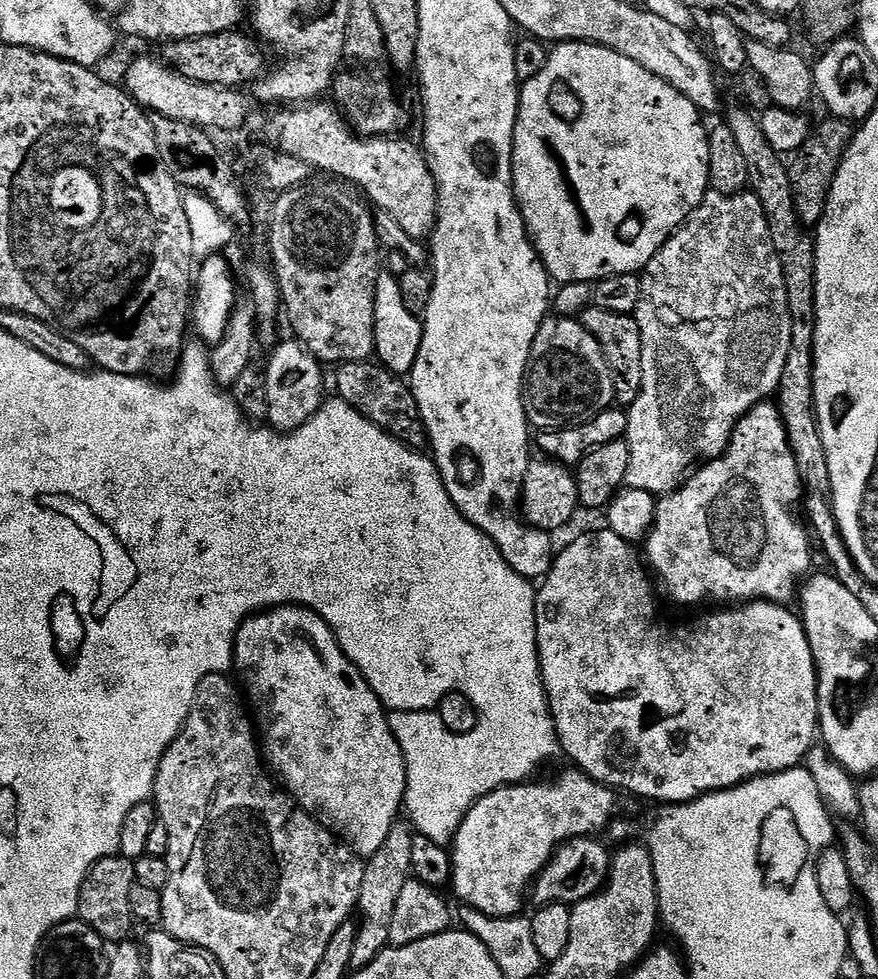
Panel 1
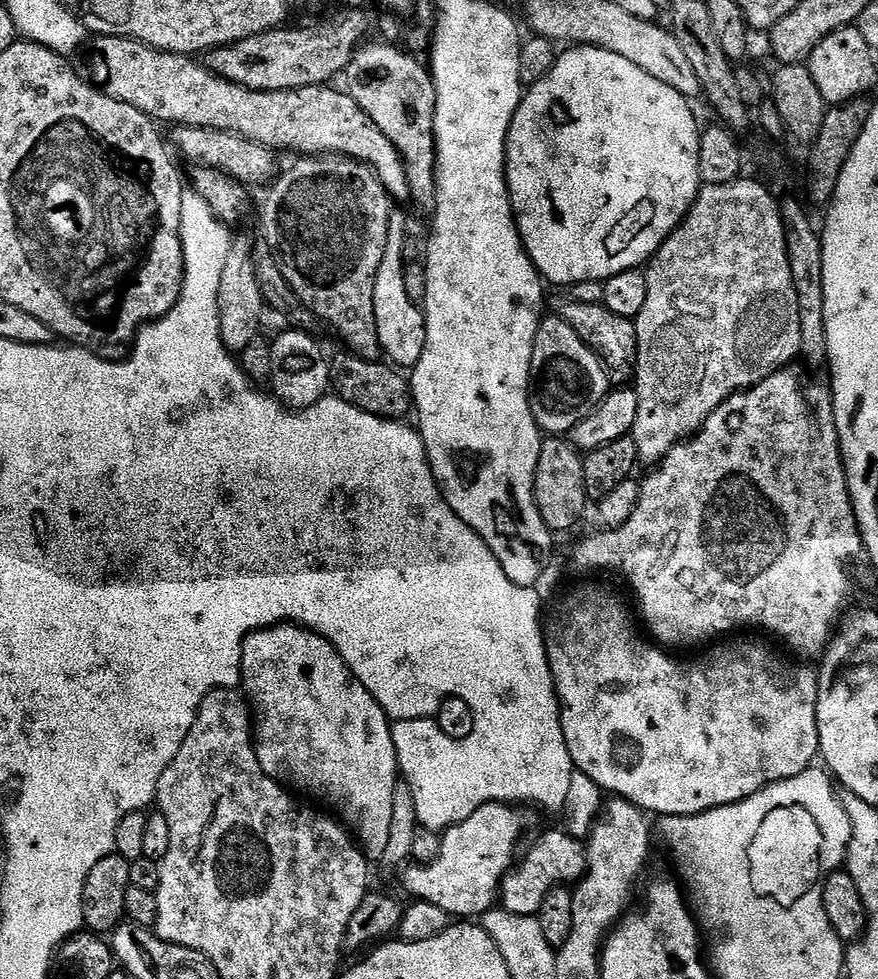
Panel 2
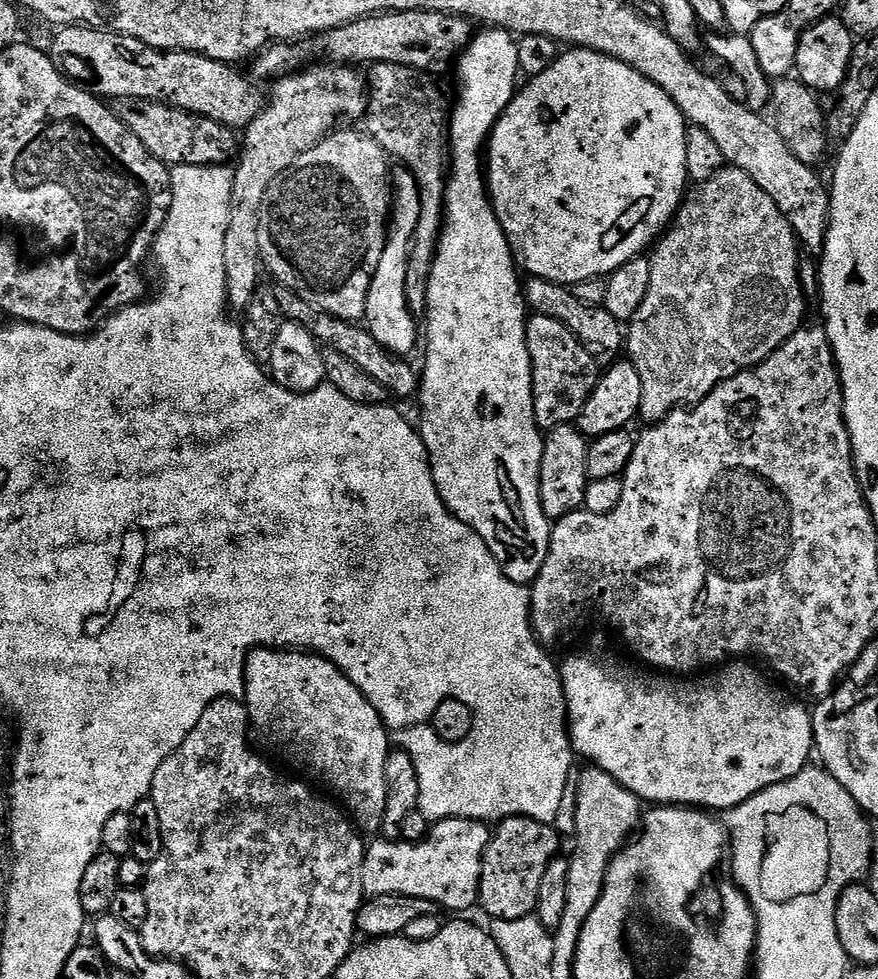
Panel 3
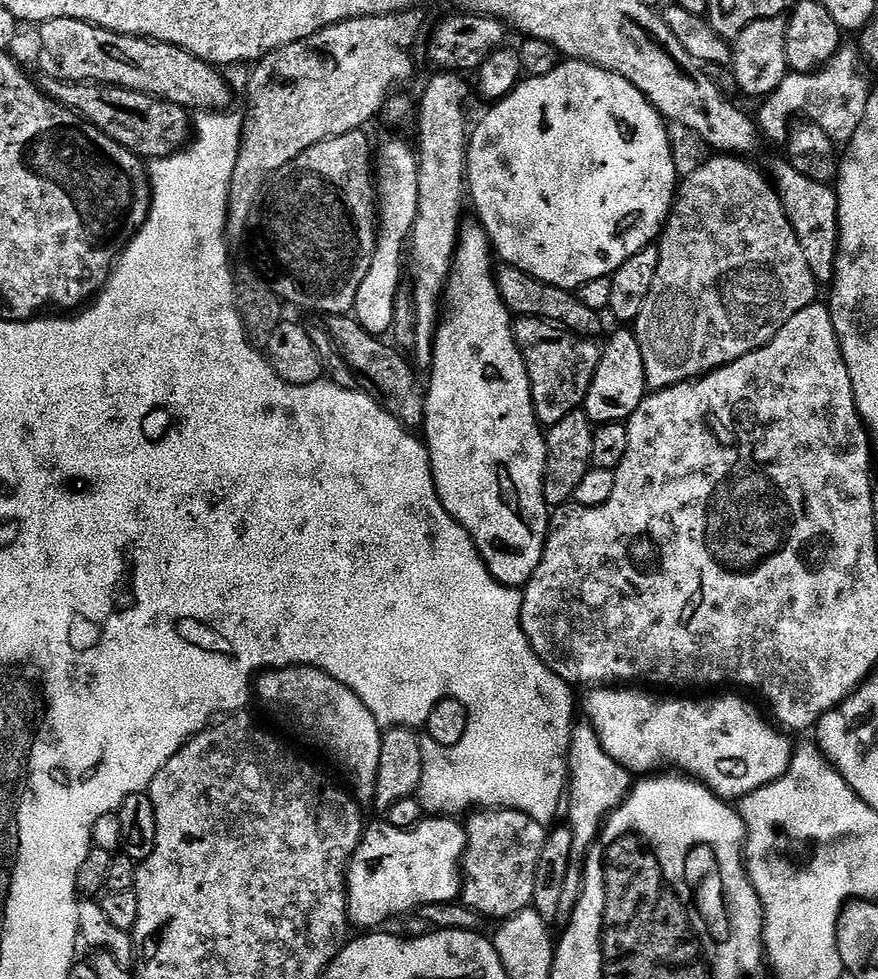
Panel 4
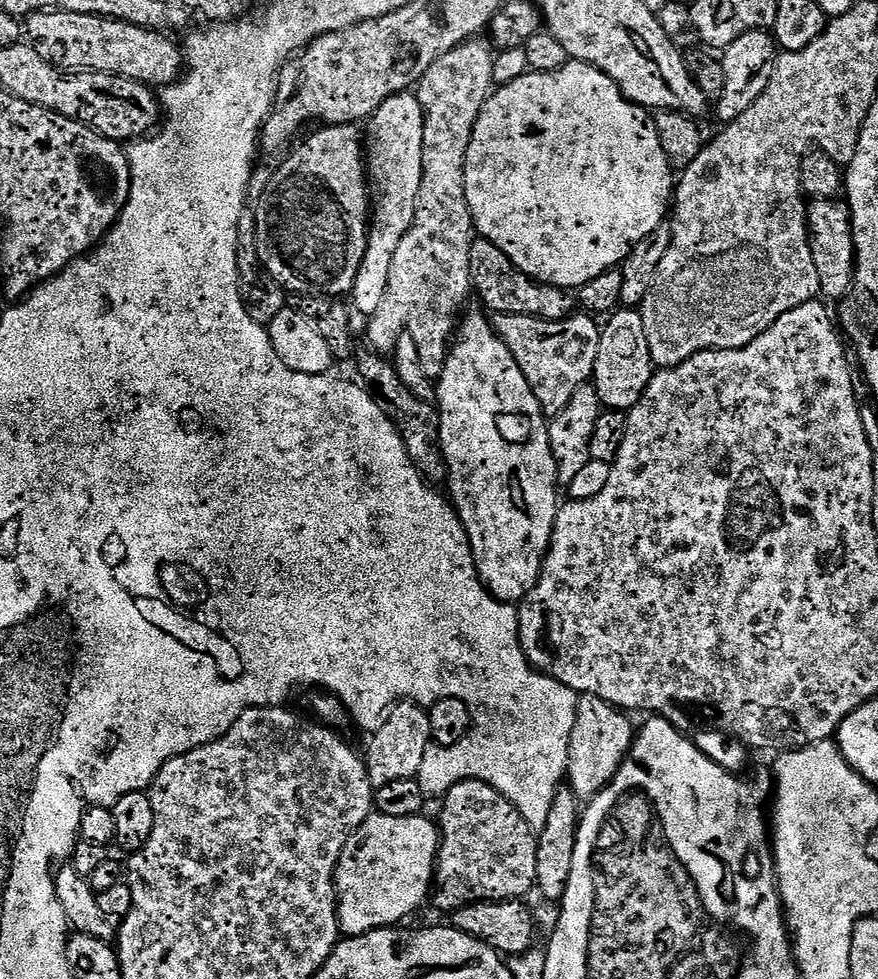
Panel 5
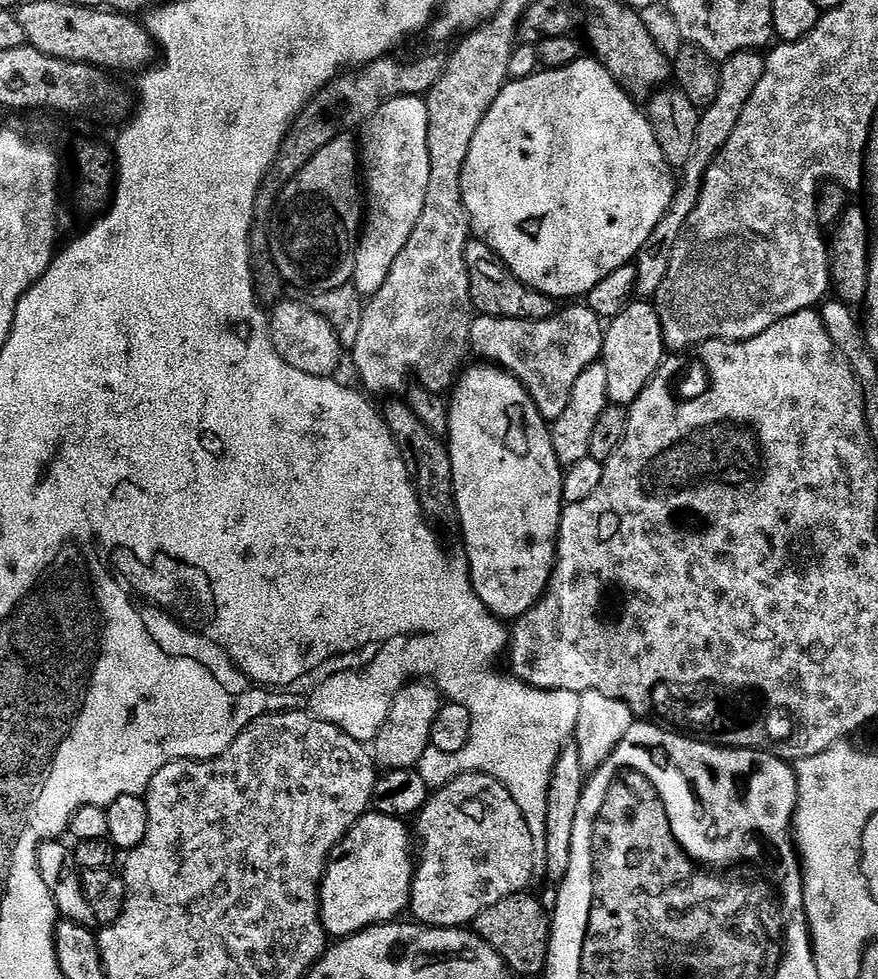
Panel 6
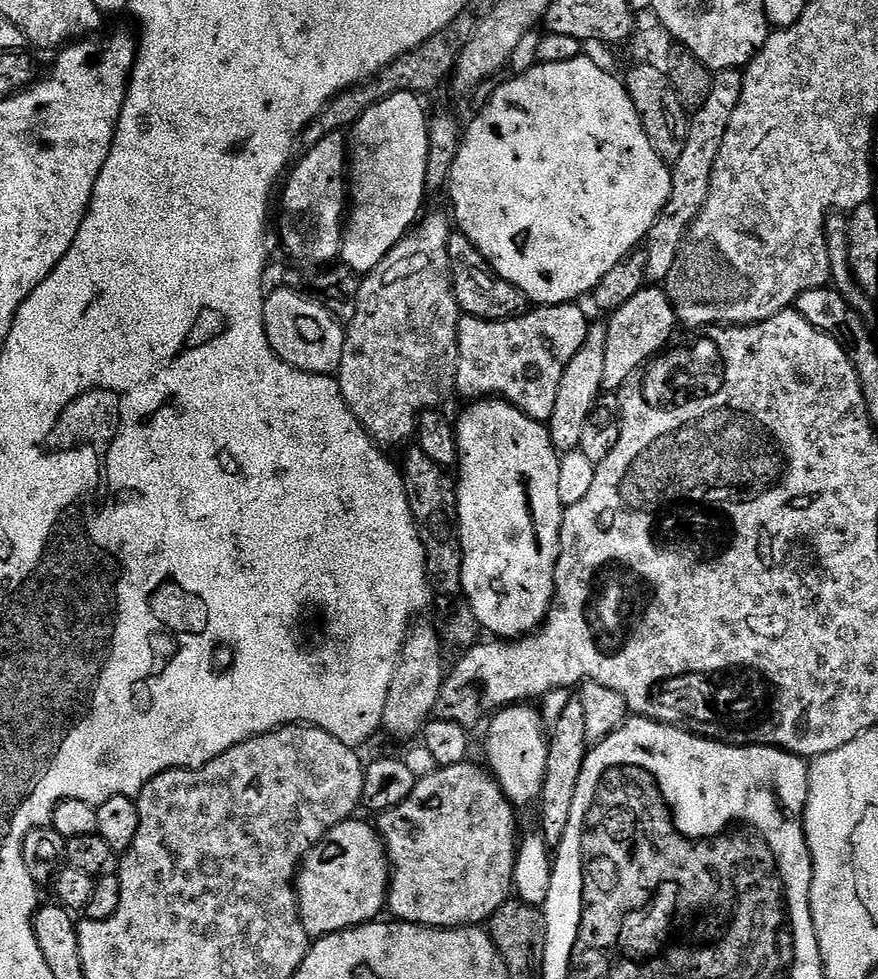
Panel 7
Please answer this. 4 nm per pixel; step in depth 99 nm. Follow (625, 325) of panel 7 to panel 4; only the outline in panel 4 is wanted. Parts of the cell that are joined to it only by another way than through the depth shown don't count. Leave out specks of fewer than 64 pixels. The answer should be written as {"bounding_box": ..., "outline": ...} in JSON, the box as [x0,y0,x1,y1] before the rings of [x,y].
{"bounding_box":[582,331,648,426],"outline":[[[635,331],[616,332],[609,338],[608,345],[603,345],[582,410],[596,426],[626,422],[644,401],[647,388],[648,379],[642,362],[642,350],[638,346]]]}

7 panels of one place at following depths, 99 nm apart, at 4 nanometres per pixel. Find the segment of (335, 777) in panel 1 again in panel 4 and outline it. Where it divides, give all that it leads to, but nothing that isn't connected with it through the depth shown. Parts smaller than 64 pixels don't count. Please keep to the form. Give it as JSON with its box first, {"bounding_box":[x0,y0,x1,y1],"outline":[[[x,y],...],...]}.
{"bounding_box":[254,666,382,801],"outline":[[[297,666],[265,671],[255,681],[254,696],[282,727],[325,752],[356,787],[355,795],[361,801],[375,797],[382,729],[350,689],[318,668]]]}

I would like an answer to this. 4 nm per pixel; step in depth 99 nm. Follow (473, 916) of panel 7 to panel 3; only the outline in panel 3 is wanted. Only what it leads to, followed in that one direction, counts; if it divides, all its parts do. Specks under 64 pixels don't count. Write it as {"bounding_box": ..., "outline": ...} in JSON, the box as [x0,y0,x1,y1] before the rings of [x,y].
{"bounding_box":[479,816,560,921],"outline":[[[512,816],[495,825],[488,842],[488,849],[484,851],[479,899],[482,908],[484,904],[485,910],[492,912],[493,921],[517,920],[535,913],[538,894],[542,886],[542,874],[546,874],[546,866],[557,859],[559,853],[556,851],[560,848],[560,836],[555,832],[556,830],[553,825],[543,824],[524,816]]]}

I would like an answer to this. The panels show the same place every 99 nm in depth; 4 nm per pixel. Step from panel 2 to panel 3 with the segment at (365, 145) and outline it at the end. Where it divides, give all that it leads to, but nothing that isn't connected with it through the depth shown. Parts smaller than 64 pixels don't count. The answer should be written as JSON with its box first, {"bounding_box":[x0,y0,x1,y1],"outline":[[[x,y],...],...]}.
{"bounding_box":[50,26,262,130],"outline":[[[64,26],[57,32],[60,33],[53,38],[52,48],[50,47],[50,55],[56,63],[56,69],[63,72],[69,80],[87,86],[101,98],[107,98],[112,102],[147,100],[167,104],[184,112],[205,116],[233,130],[243,129],[260,113],[262,96],[252,89],[253,81],[243,80],[235,72],[237,69],[233,65],[224,64],[221,60],[211,60],[198,55],[197,52],[165,52],[150,47],[138,38],[119,36],[116,32],[105,32],[99,28]]]}

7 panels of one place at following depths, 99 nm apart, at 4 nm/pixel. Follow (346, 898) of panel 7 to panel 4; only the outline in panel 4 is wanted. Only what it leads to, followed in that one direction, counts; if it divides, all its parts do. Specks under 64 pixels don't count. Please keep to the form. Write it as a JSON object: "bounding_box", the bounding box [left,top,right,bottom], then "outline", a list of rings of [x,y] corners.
{"bounding_box":[346,818,468,930],"outline":[[[425,818],[413,828],[395,828],[393,824],[381,822],[365,827],[364,837],[354,850],[348,864],[346,887],[348,890],[348,918],[356,930],[376,930],[391,916],[415,913],[427,904],[450,904],[462,892],[462,861],[468,845],[468,832],[456,818]]]}

